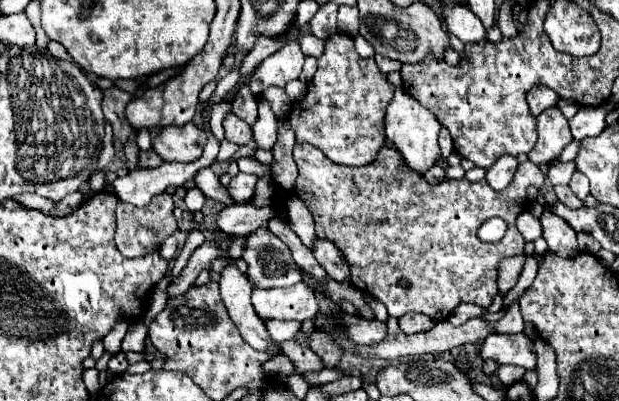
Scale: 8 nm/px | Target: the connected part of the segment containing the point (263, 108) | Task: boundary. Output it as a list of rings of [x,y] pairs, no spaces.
[[[259,103],[259,117],[253,125],[253,141],[257,145],[257,149],[265,149],[271,151],[277,143],[277,129],[279,129],[279,121],[273,115],[269,103]]]

